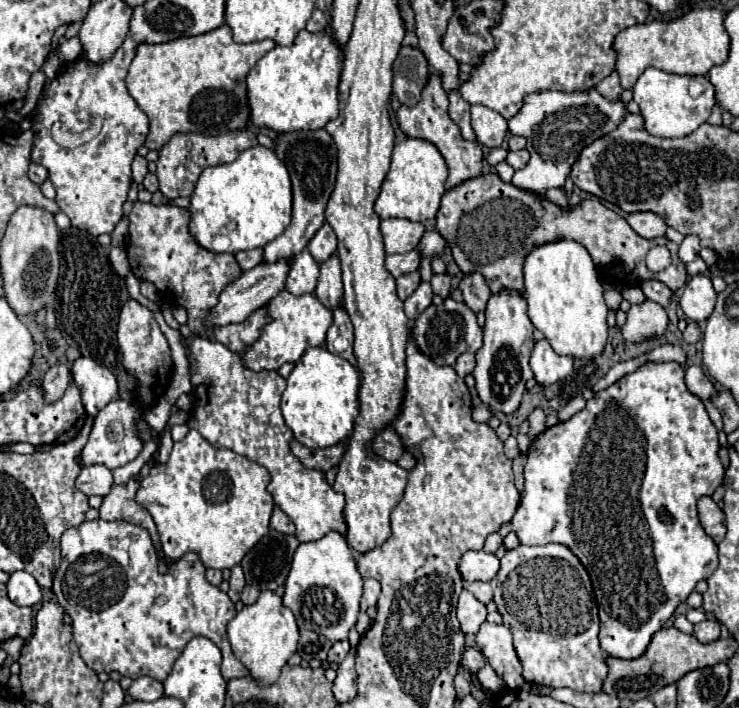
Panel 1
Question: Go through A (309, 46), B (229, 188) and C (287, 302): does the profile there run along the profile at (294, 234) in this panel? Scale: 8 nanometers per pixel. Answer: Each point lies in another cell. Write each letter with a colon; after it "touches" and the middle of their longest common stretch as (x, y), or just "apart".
A: touches (301, 129)
B: touches (292, 196)
C: apart

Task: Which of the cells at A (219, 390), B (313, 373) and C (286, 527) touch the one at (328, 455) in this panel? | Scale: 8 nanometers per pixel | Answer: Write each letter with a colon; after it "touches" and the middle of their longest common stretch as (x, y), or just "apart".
A: touches (301, 461)
B: touches (317, 447)
C: apart

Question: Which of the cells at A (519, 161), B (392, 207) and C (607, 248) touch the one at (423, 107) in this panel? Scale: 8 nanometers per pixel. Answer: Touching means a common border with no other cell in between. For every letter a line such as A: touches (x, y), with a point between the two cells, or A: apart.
A: apart
B: touches (439, 153)
C: touches (465, 181)

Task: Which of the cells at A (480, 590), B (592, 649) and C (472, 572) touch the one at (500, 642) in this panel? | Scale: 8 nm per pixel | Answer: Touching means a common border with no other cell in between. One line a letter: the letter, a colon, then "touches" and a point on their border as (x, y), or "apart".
A: apart
B: touches (516, 652)
C: apart

